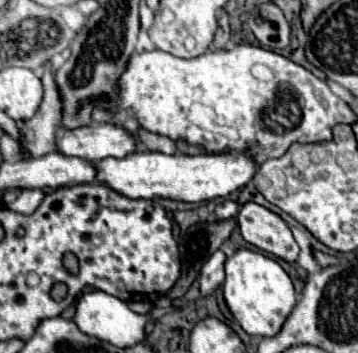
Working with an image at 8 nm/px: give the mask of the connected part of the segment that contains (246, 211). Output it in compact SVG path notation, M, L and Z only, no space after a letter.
M247 202L237 214L237 226L241 236L259 250L283 258L285 262L297 260L299 246L287 224L275 212L255 202Z

